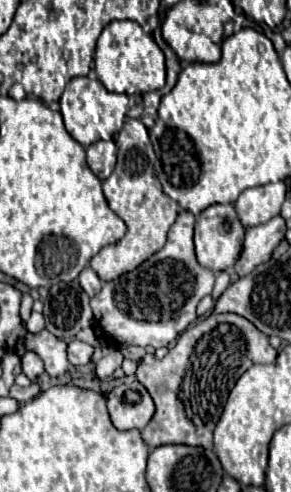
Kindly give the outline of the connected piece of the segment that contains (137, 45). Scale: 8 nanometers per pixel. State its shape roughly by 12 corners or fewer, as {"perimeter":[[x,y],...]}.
{"perimeter":[[111,21],[95,51],[107,91],[165,85],[165,57],[135,21]]}

